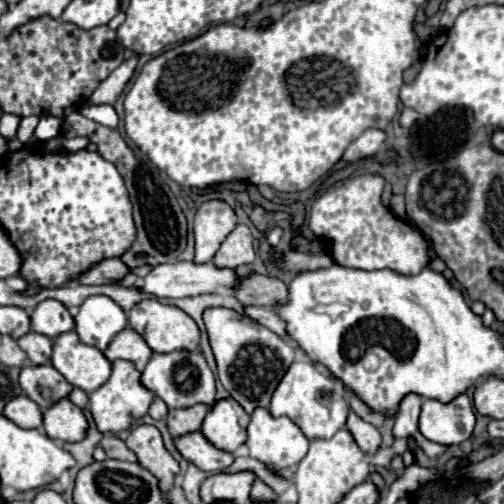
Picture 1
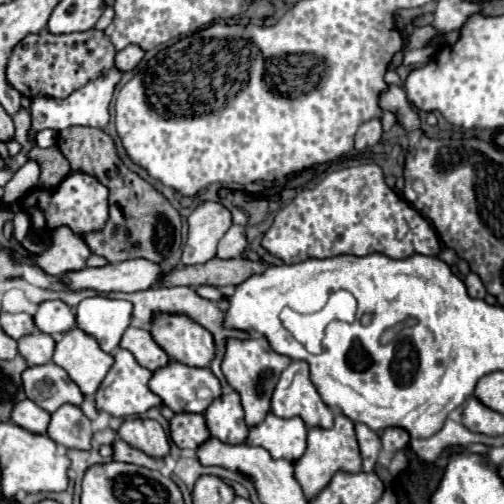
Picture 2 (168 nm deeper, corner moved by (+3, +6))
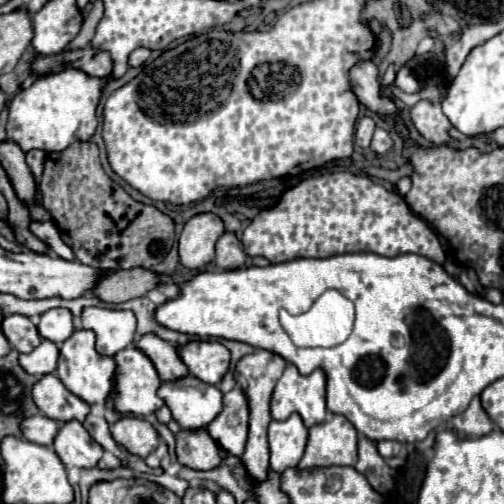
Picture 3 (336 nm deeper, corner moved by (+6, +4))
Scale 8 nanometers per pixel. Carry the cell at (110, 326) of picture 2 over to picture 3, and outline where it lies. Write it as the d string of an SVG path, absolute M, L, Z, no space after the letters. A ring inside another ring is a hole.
M84 308L82 328L96 334L96 350L104 356L114 356L132 344L136 336L136 318L130 310Z

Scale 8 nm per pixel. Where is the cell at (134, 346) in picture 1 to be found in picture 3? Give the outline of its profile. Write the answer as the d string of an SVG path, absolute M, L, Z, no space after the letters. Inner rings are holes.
M146 334L146 336L140 336L138 340L134 340L134 346L152 360L152 364L158 370L158 376L162 380L178 380L188 374L188 368L178 358L176 348L172 344L168 344L166 340L158 338L154 334Z

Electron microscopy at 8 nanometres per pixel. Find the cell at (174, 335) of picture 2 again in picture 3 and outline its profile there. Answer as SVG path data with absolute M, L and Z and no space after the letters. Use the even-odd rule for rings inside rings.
M192 340L178 346L180 360L190 368L188 372L206 384L218 384L230 364L230 352L220 342Z

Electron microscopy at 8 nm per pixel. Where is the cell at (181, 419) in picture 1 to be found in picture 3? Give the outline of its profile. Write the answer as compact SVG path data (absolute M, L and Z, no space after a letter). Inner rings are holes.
M206 428L180 430L176 434L176 456L180 464L194 470L210 470L222 462L222 450Z

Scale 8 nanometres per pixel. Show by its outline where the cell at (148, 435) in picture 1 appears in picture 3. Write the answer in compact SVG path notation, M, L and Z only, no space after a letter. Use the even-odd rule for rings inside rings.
M124 416L112 426L114 440L128 452L146 458L160 444L160 436L154 426L136 416Z

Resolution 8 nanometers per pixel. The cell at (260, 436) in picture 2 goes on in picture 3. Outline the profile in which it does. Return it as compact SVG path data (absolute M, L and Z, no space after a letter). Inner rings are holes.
M292 414L288 420L272 420L268 426L268 444L270 444L270 468L284 472L296 468L308 440L308 428L304 426L298 414Z

